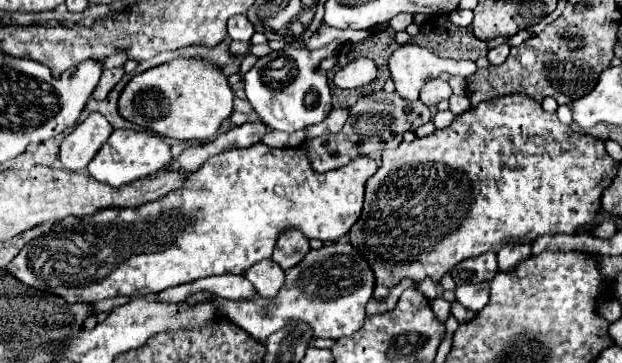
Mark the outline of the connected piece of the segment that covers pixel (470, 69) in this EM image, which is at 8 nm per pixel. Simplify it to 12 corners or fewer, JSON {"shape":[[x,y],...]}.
{"shape":[[415,44],[389,58],[397,94],[417,100],[447,70],[467,78],[475,62],[445,60]]}

